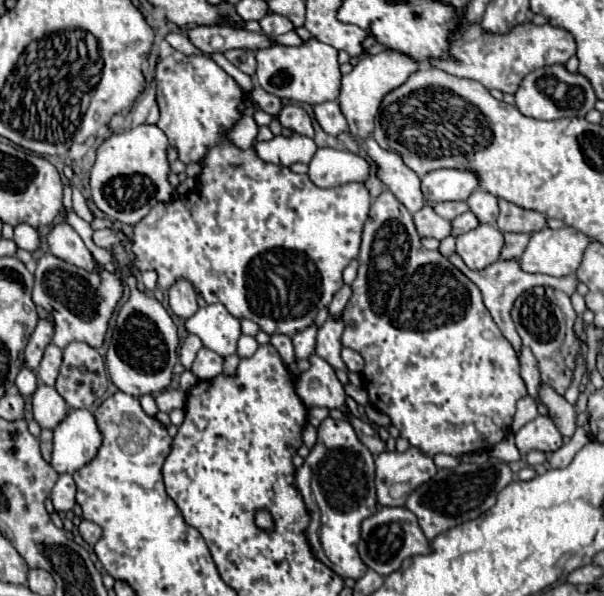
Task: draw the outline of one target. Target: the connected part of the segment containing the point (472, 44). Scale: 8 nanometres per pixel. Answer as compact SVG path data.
M524 21L512 27L508 33L482 33L480 29L468 31L460 41L450 45L448 59L432 59L430 65L456 77L480 81L486 89L516 93L520 81L530 71L554 63L566 63L574 53L576 41L566 29L554 25L534 25L532 21Z

